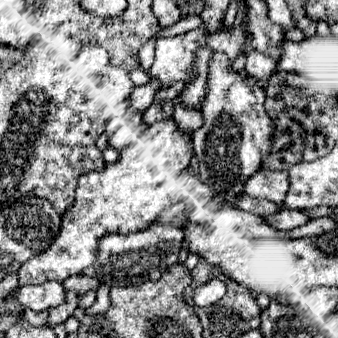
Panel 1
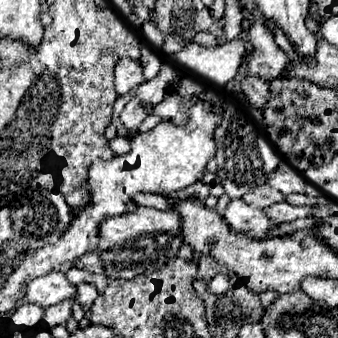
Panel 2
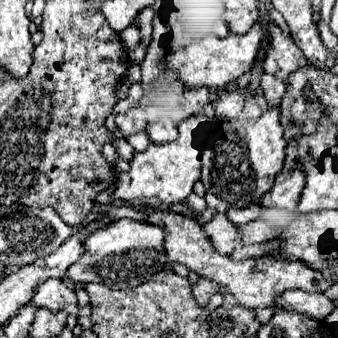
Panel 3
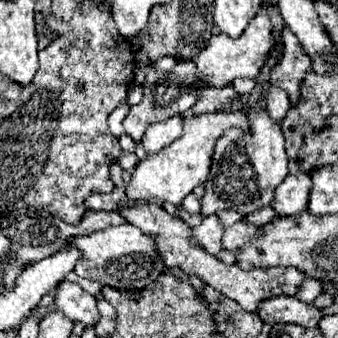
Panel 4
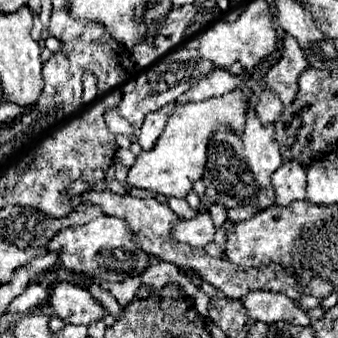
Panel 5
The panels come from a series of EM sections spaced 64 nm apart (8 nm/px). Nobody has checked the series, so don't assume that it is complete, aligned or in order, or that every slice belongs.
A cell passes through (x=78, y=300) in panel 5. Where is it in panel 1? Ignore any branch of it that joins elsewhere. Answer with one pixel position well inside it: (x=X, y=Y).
(x=44, y=297)

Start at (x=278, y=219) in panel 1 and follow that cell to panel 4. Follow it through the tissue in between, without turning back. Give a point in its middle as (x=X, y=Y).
(x=238, y=235)

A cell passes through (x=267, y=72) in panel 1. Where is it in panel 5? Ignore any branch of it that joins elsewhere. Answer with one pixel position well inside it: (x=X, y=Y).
(x=269, y=109)

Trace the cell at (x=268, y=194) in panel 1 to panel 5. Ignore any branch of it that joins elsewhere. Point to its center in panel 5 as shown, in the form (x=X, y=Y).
(x=290, y=182)

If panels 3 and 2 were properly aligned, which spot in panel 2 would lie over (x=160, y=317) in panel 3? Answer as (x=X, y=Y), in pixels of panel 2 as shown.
(x=169, y=308)

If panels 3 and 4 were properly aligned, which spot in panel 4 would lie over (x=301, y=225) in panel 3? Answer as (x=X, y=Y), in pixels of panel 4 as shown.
(x=303, y=227)

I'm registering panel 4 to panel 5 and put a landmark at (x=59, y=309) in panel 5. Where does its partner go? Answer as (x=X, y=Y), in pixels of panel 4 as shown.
(x=74, y=315)

